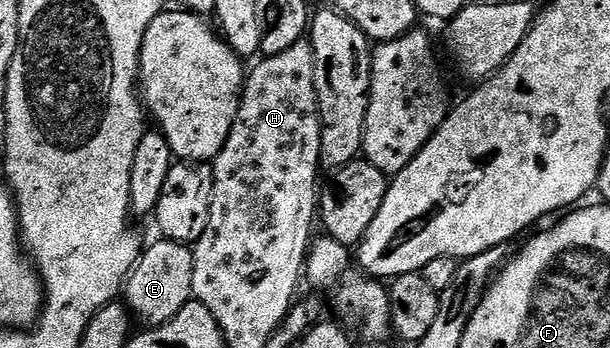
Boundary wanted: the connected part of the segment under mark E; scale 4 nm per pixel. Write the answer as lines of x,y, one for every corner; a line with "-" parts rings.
158,238
154,245
147,247
138,258
138,263
134,265
129,276
126,277
124,285
124,300
131,313
143,320
143,325
157,326
166,324
184,305
191,303
194,291
192,290
192,270
194,269
194,250
189,244
182,244
179,240
168,240

